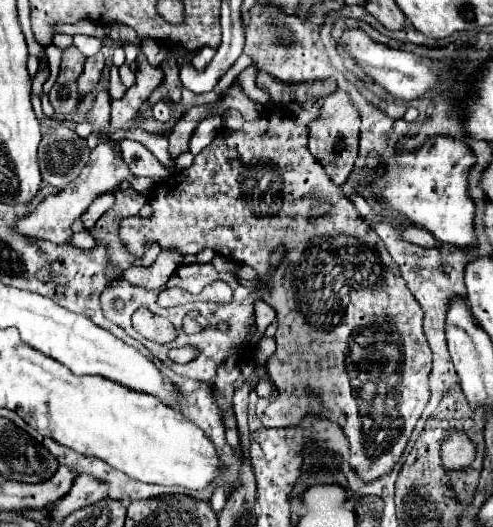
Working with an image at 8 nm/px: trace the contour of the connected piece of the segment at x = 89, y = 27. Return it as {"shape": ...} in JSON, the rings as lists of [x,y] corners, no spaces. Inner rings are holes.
{"shape":[[[82,19],[82,21],[74,23],[74,25],[56,25],[54,31],[56,33],[68,33],[68,35],[84,33],[84,35],[92,35],[92,37],[98,37],[98,39],[104,39],[104,35],[106,35],[104,29],[98,23],[90,21],[90,19]]]}

